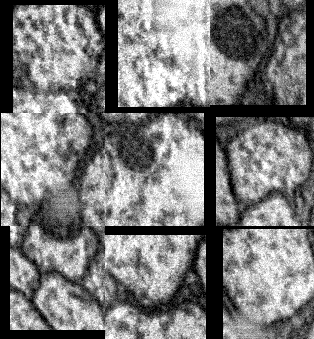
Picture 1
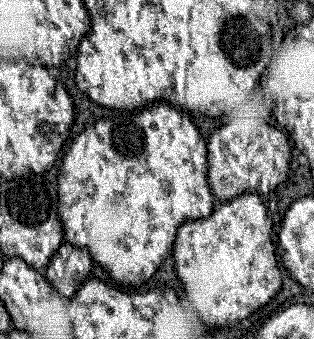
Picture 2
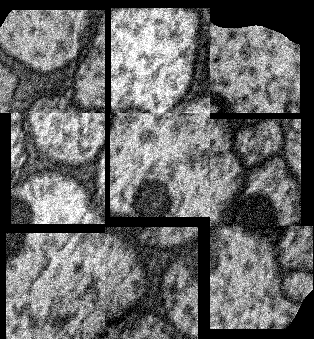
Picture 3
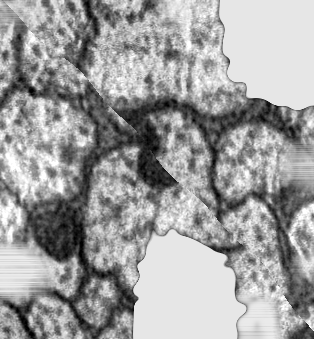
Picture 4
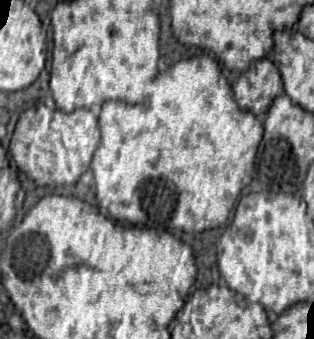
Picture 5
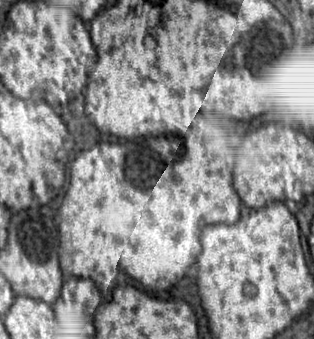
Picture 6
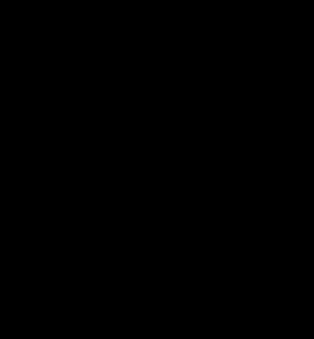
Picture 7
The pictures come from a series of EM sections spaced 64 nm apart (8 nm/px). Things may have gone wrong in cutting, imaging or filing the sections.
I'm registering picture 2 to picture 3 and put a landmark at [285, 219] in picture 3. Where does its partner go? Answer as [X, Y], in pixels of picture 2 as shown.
[3, 223]

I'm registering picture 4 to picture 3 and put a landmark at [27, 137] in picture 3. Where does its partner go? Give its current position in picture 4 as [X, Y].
[281, 123]

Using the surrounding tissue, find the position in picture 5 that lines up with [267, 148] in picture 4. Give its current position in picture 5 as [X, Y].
[38, 155]

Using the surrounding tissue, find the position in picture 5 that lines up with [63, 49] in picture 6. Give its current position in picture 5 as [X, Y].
[200, 334]

